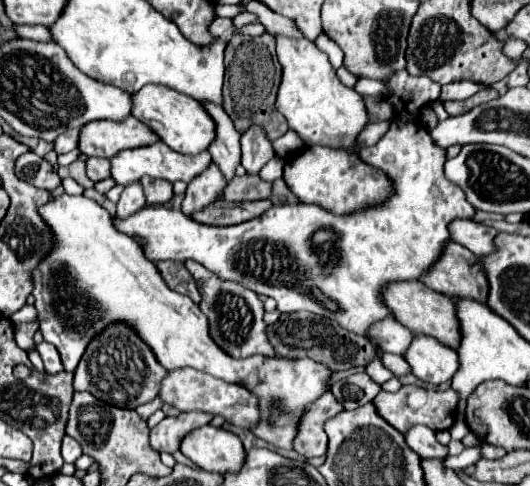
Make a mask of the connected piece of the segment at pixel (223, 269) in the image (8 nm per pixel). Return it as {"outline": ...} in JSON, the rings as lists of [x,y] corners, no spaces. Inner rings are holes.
{"outline":[[[398,70],[390,74],[384,80],[384,86],[388,88],[386,100],[394,108],[394,116],[390,120],[388,132],[378,140],[376,146],[360,150],[358,156],[362,162],[368,162],[370,166],[384,170],[384,174],[392,180],[394,194],[370,208],[362,208],[352,214],[334,214],[328,212],[316,204],[284,204],[284,206],[272,206],[262,216],[236,224],[236,226],[206,226],[196,224],[192,218],[188,218],[180,210],[170,210],[164,206],[144,206],[136,214],[128,216],[126,220],[114,220],[114,228],[118,228],[122,234],[138,238],[142,242],[142,252],[150,262],[160,260],[196,260],[202,266],[206,266],[210,272],[214,272],[222,280],[234,280],[242,284],[244,288],[254,290],[258,296],[270,296],[278,302],[280,312],[298,312],[308,310],[318,316],[326,316],[330,320],[336,320],[342,328],[366,336],[366,330],[370,324],[392,316],[390,310],[380,300],[380,288],[386,282],[394,280],[418,280],[440,256],[444,244],[450,240],[448,236],[448,224],[456,218],[472,218],[474,208],[462,196],[462,188],[458,188],[454,182],[446,180],[444,176],[444,162],[446,162],[446,148],[438,148],[432,140],[424,124],[420,122],[420,110],[422,106],[438,100],[440,86],[426,76],[410,76],[406,70]],[[330,228],[336,236],[336,248],[338,258],[330,264],[322,262],[322,258],[312,248],[312,236],[316,230]],[[314,294],[322,296],[322,300],[316,300]]]}

